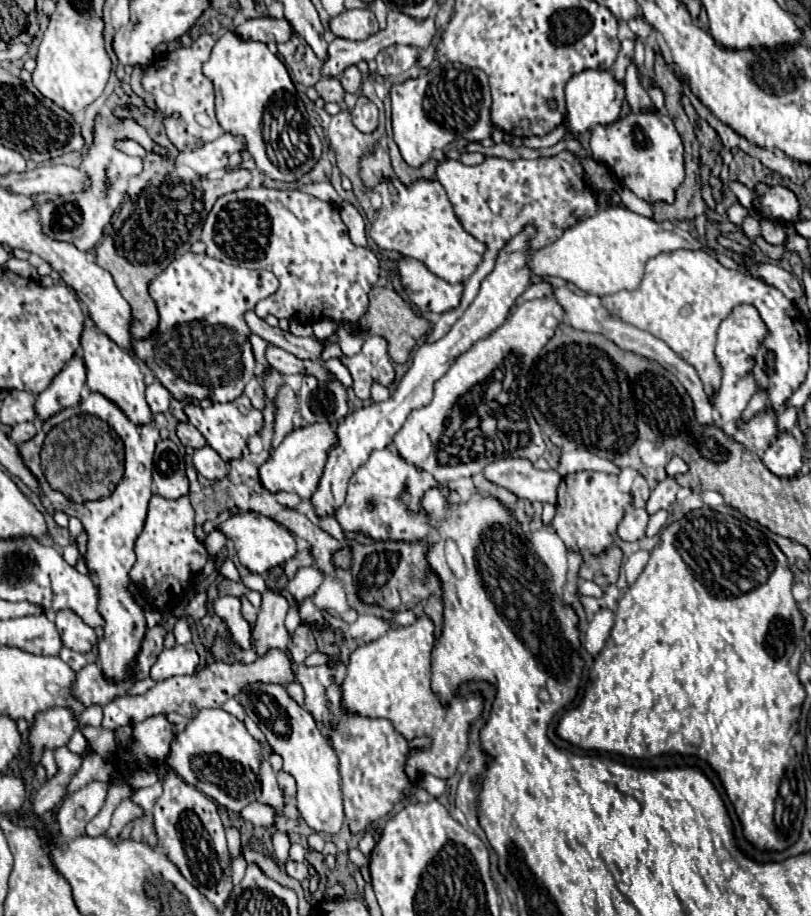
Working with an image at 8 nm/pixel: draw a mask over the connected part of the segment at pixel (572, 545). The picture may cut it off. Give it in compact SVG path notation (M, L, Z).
M579 471L563 477L557 497L557 513L553 527L563 539L567 549L579 553L603 553L613 545L613 531L617 529L625 509L631 505L631 495L621 493L617 487L617 475Z

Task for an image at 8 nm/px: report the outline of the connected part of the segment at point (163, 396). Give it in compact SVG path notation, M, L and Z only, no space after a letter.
M155 381L155 383L151 383L147 387L147 403L149 403L153 413L167 411L169 409L169 401L171 401L171 393L159 381Z

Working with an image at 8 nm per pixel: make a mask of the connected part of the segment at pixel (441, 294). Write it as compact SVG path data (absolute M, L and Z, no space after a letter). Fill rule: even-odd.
M401 257L397 267L409 299L421 311L447 313L459 307L461 295L463 295L461 283L451 285L439 279L437 275L429 273L425 265L421 265L417 259L411 259L411 257Z

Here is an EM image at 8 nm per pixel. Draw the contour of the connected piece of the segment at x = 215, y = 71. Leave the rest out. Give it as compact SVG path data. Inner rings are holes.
M227 31L215 43L203 73L215 87L219 125L227 133L245 139L245 151L255 159L257 169L265 177L295 183L317 165L323 153L321 139L285 65L265 43L243 41Z

